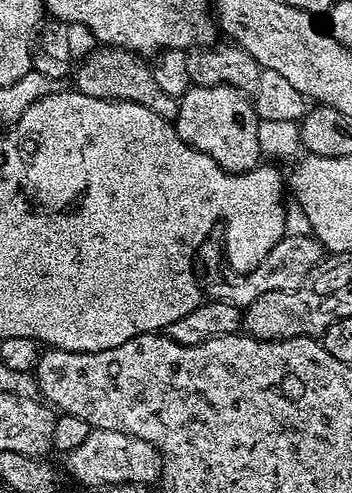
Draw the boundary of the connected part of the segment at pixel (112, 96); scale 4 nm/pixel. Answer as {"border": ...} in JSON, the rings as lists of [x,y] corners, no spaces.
{"border":[[[106,45],[93,49],[77,65],[80,66],[76,69],[75,92],[82,95],[90,95],[94,101],[129,101],[130,103],[138,103],[142,107],[154,111],[156,117],[162,117],[165,121],[175,122],[178,115],[178,107],[180,106],[179,100],[166,95],[166,91],[162,91],[158,87],[158,82],[155,81],[152,74],[151,64],[141,54],[131,53],[128,49],[119,49],[117,45]]]}

